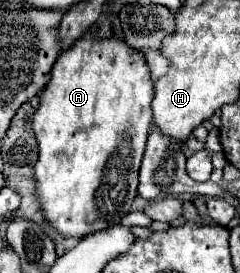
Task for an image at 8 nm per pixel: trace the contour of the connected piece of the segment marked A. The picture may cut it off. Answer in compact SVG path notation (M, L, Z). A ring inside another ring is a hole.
M87 31L81 41L63 51L55 61L51 81L41 95L39 109L31 123L39 147L39 159L33 167L35 195L45 221L63 237L85 237L97 229L119 225L131 211L137 195L137 173L153 119L153 81L139 51L129 49L129 45L117 37L97 41L97 37L89 37L89 33L93 31Z

